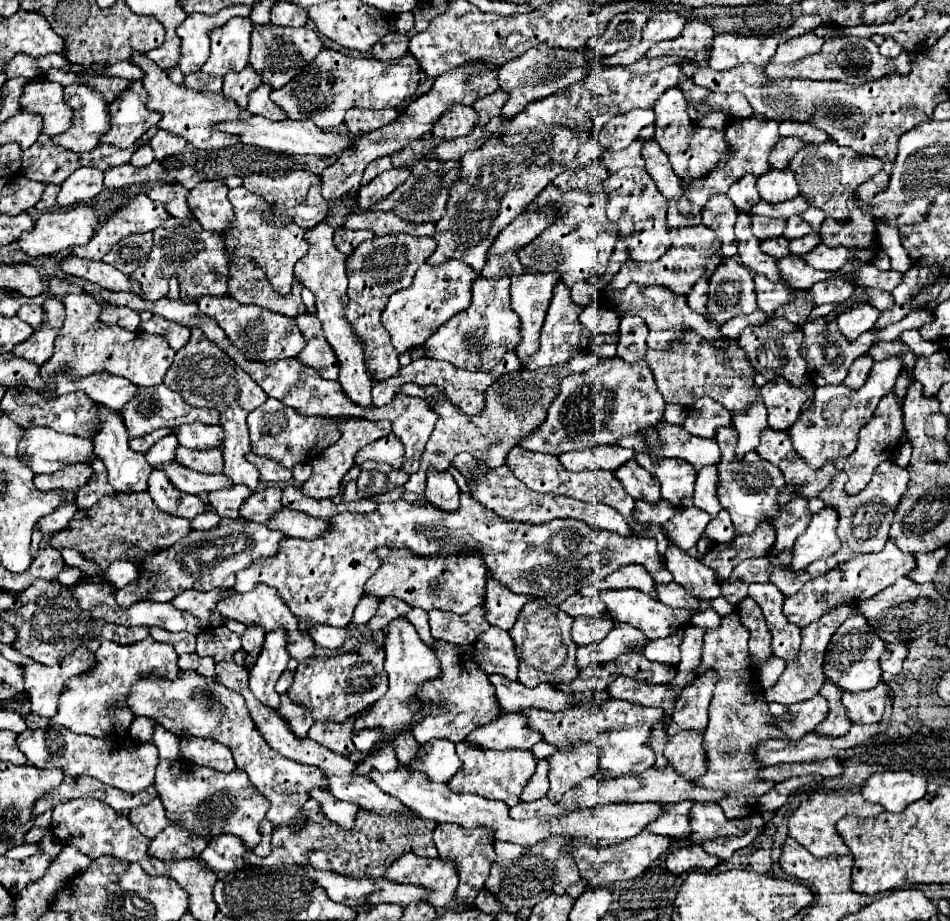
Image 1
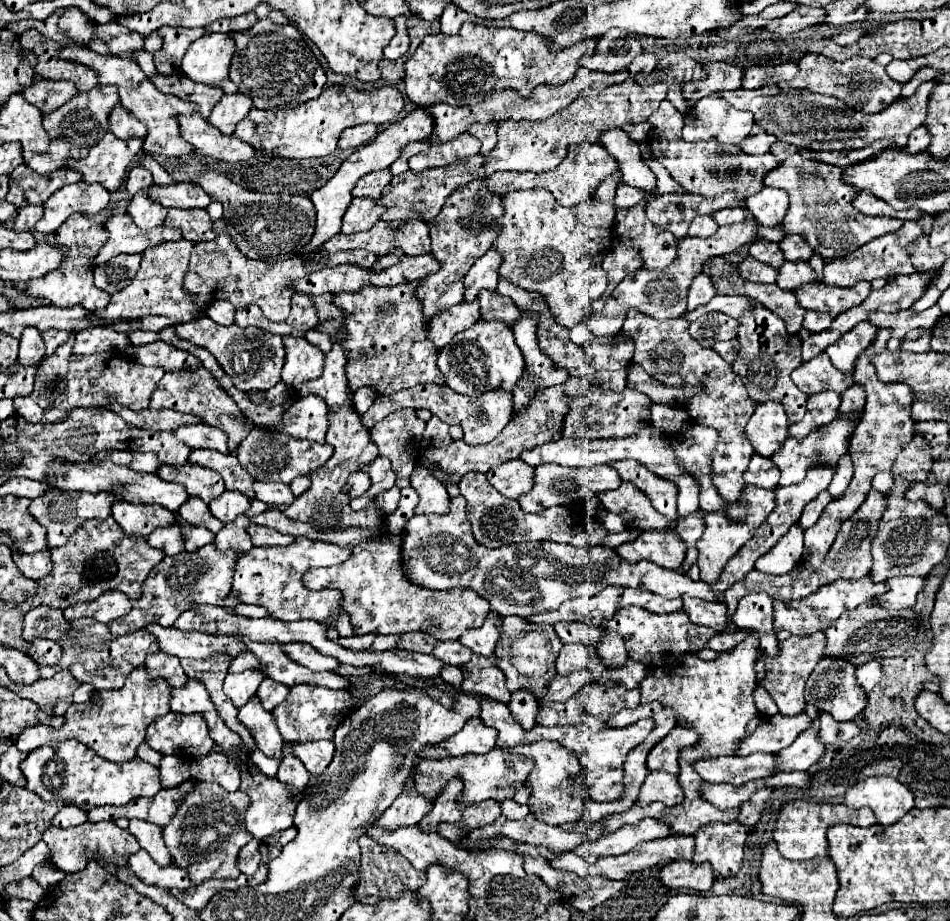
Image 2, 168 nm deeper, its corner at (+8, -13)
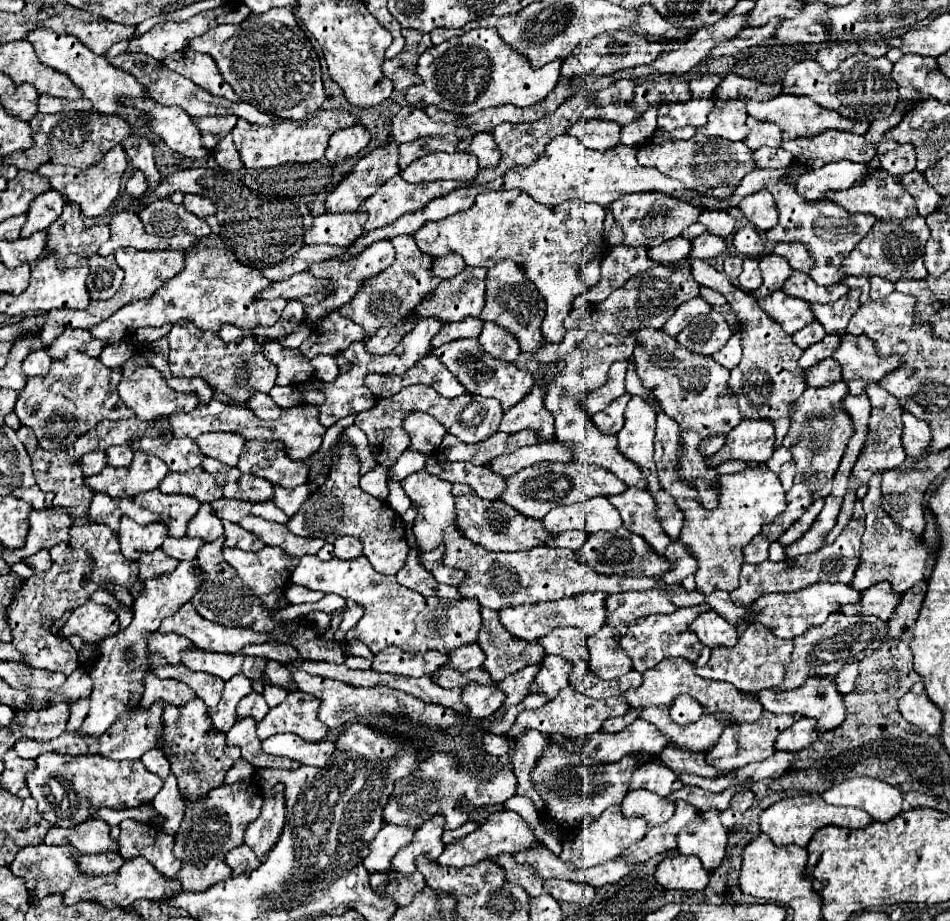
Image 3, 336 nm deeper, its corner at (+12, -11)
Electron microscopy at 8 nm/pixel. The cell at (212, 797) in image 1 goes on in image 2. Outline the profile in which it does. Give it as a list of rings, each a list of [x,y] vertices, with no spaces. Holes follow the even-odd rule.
[[[197,783],[195,789],[185,797],[177,815],[173,817],[173,823],[169,823],[163,829],[163,839],[171,857],[175,859],[175,865],[181,869],[187,869],[193,885],[199,885],[207,879],[237,879],[239,877],[237,855],[241,847],[253,839],[253,835],[249,835],[249,831],[243,829],[247,807],[249,807],[249,795],[245,791],[229,793],[217,783]]]

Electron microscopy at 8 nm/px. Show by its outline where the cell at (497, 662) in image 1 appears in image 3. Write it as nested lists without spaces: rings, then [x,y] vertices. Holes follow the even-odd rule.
[[[467,683],[463,687],[463,697],[465,697],[465,705],[469,705],[469,709],[473,709],[473,717],[489,717],[493,715],[505,701],[505,693],[499,689],[497,683],[491,685],[481,685],[481,683]]]

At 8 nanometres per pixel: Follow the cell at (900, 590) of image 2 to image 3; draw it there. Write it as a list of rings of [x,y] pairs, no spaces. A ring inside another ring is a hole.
[[[881,581],[869,589],[863,591],[861,595],[861,601],[853,603],[853,605],[843,605],[839,611],[845,613],[845,615],[855,615],[855,613],[861,613],[861,615],[877,615],[879,619],[887,621],[897,605],[901,603],[901,593],[897,593],[891,583],[887,581]]]

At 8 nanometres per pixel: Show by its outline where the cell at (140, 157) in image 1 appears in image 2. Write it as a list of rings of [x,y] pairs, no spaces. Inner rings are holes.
[[[133,167],[133,169],[129,171],[129,175],[127,175],[125,189],[127,189],[131,195],[135,195],[137,191],[147,189],[151,183],[153,183],[153,177],[151,177],[151,173],[149,173],[145,167]]]

